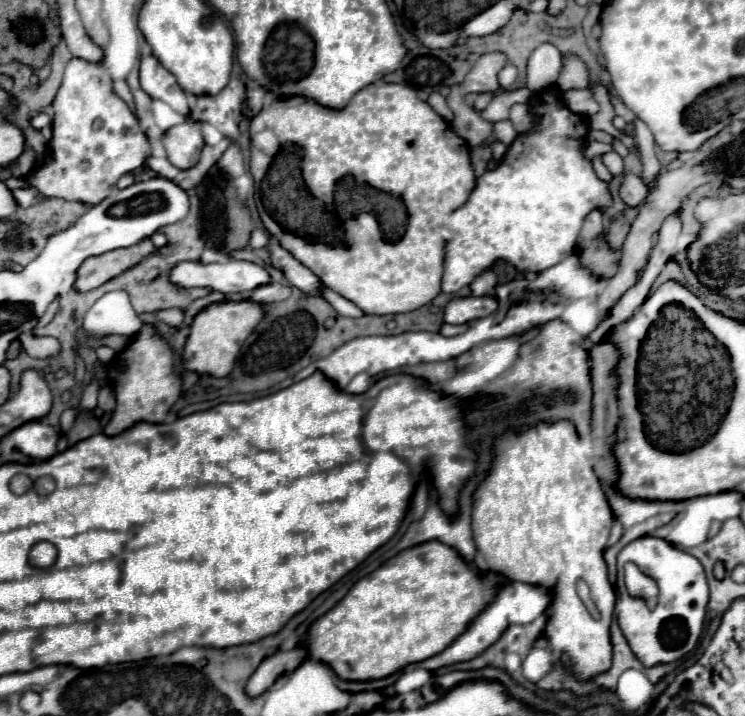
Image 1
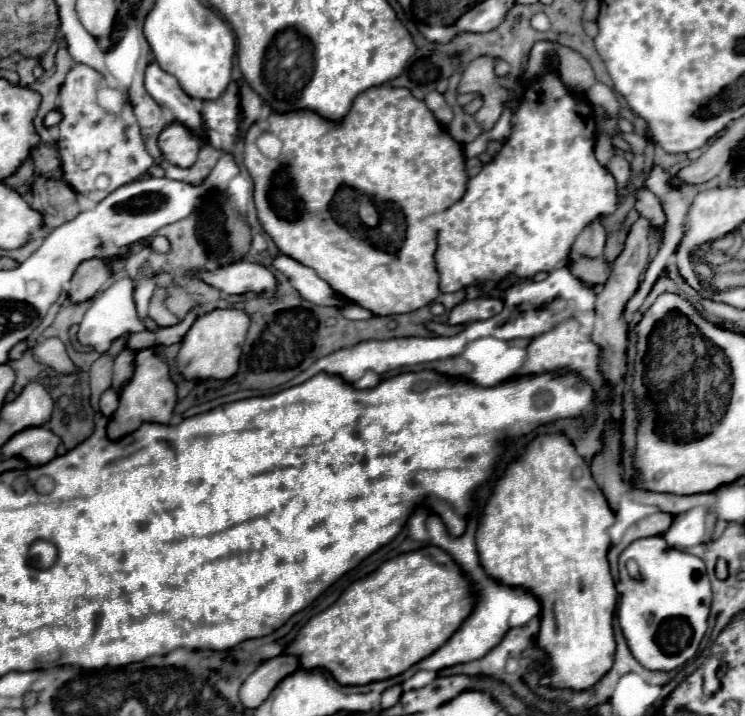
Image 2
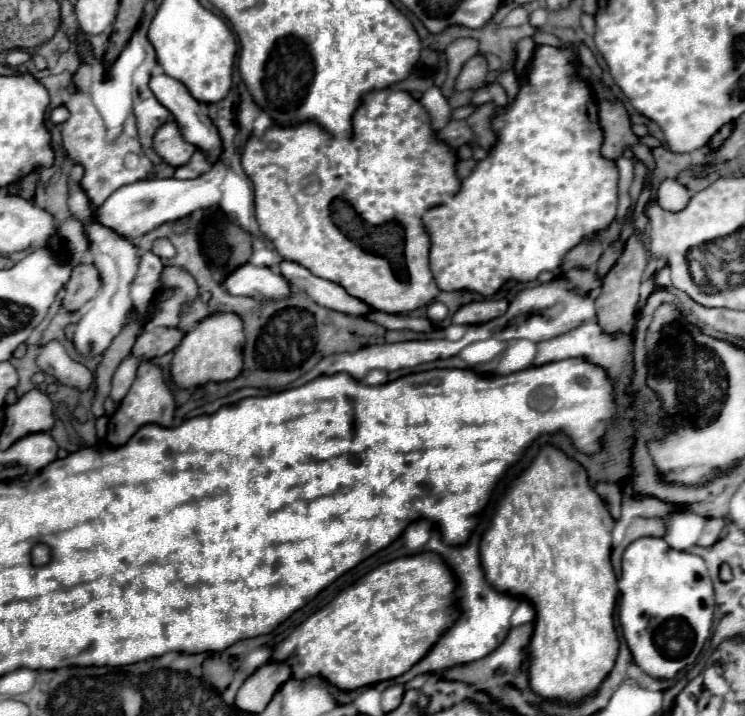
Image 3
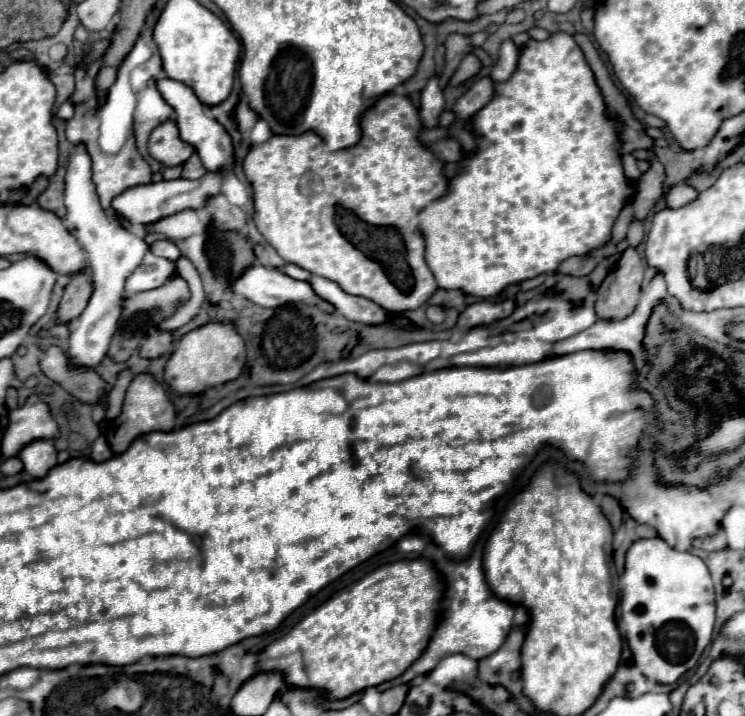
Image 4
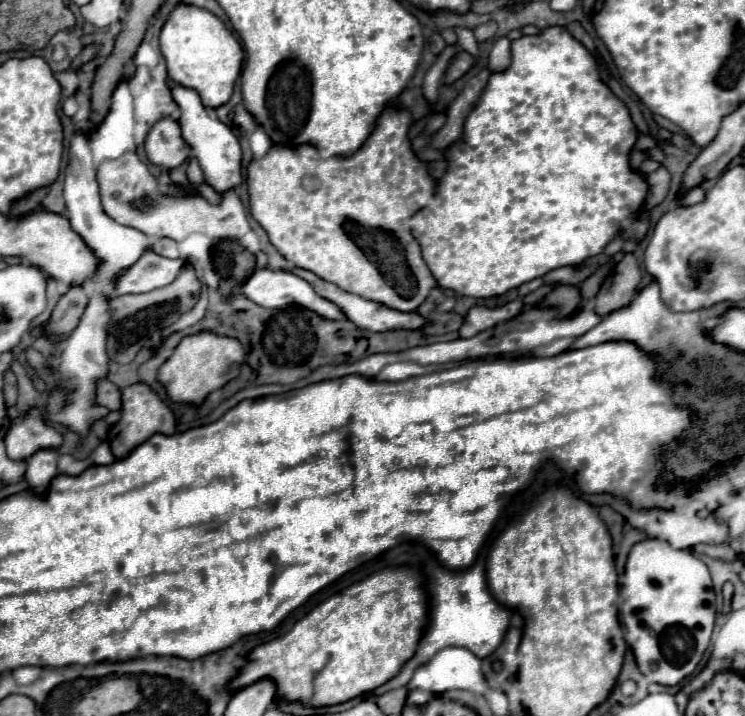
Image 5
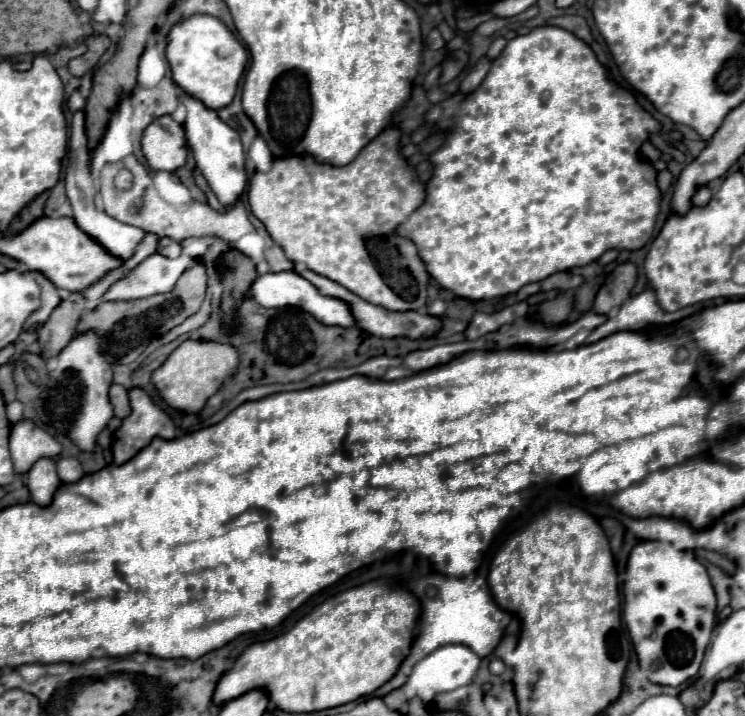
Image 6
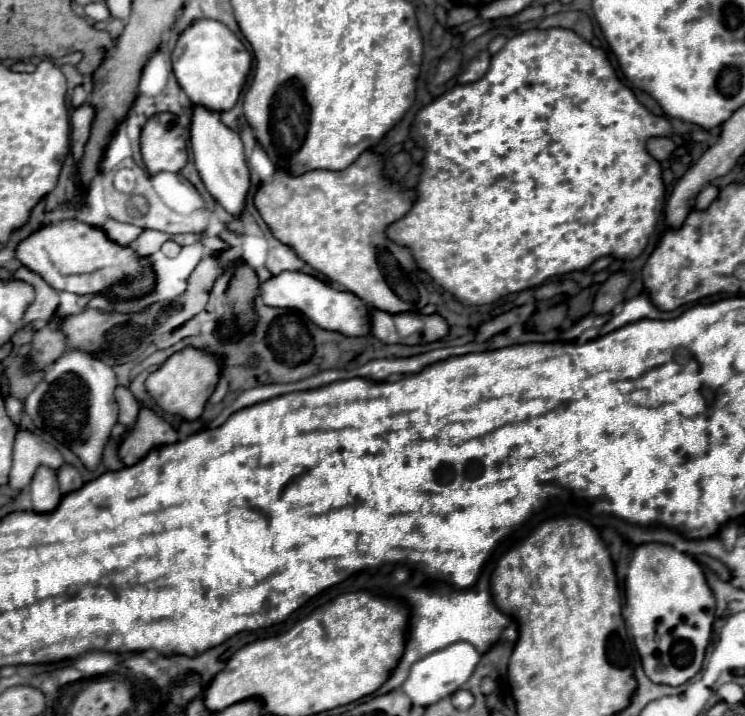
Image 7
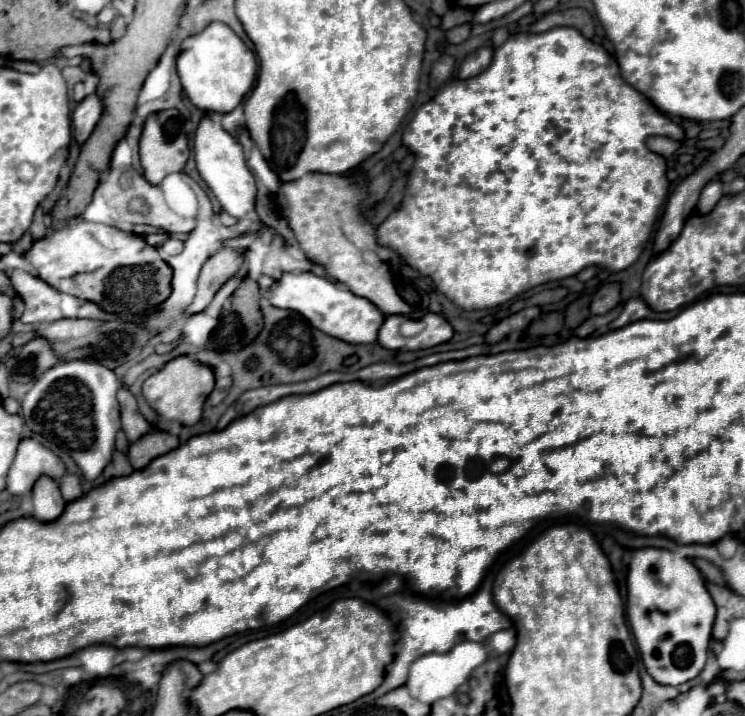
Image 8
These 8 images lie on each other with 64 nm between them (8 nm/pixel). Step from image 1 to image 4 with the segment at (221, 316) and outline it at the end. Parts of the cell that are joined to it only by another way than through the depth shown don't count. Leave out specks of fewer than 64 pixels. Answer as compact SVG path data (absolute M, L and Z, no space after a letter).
M212 322L188 332L174 348L174 354L164 366L164 382L176 396L198 396L204 390L234 380L244 366L246 348L232 324Z

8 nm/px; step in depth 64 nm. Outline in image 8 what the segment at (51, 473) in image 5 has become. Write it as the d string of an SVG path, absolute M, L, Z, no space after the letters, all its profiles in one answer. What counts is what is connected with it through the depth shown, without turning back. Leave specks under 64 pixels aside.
M42 476L32 488L32 502L34 502L34 518L40 522L58 520L66 508L66 502L60 494L56 480L46 476Z

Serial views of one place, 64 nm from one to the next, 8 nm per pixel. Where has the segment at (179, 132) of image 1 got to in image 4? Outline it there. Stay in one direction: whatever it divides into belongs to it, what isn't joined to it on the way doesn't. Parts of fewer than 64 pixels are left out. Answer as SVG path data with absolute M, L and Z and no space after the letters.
M168 120L156 126L156 130L150 134L148 152L154 160L158 160L164 166L180 166L192 156L194 148L178 136L176 122Z

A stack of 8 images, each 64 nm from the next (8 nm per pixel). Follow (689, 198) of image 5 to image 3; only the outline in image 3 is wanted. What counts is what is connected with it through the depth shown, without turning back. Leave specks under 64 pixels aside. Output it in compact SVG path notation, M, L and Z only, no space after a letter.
M664 180L656 188L656 194L658 194L658 204L664 210L682 210L690 198L690 192L676 180Z

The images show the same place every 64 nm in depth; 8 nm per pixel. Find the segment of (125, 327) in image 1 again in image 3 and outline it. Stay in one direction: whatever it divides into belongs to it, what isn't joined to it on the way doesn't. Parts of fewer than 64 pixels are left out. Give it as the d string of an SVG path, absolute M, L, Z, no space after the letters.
M74 162L70 176L68 176L68 186L70 186L68 208L70 208L70 218L84 224L86 238L88 238L88 252L80 258L80 262L94 264L98 268L102 286L100 286L98 294L82 308L80 318L76 322L76 332L74 332L72 342L74 342L74 350L78 354L82 354L84 358L94 358L94 356L100 356L110 346L114 336L118 336L122 326L128 322L128 310L132 310L132 306L134 306L130 300L130 284L132 284L132 278L136 276L136 270L140 264L140 248L136 244L132 244L132 240L120 236L112 228L106 228L94 220L94 206L92 206L86 190L80 184L82 176L84 176L82 164Z

